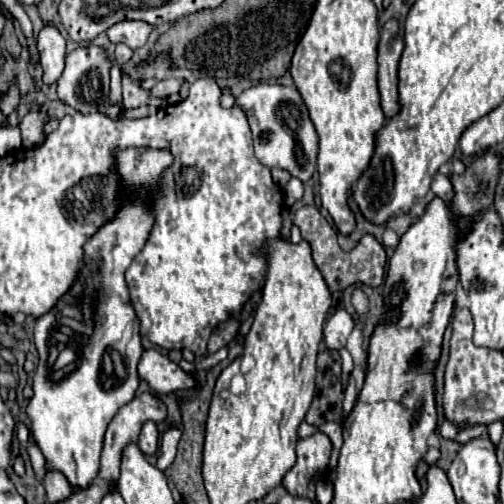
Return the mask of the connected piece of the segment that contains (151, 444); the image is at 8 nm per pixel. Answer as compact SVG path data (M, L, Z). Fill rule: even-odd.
M146 422L142 426L138 446L146 454L154 454L156 452L156 448L158 448L158 430L156 430L156 424L154 422Z

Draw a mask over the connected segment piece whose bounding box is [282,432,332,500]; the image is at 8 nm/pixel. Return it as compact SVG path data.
M316 432L310 438L300 438L296 446L298 460L294 468L284 476L282 486L292 496L314 498L316 482L326 474L328 460L332 452L332 442L324 432Z

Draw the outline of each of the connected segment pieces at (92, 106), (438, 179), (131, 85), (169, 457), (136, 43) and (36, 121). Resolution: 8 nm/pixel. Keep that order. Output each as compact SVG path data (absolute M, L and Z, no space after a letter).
M90 44L90 46L80 46L76 50L72 50L68 56L66 56L66 68L58 80L58 98L72 106L74 110L80 110L80 112L102 112L106 114L108 118L122 118L122 104L110 108L108 104L108 94L110 94L110 68L112 68L112 58L108 56L106 48L104 46L96 46L96 44Z
M436 174L432 180L432 192L436 196L442 196L442 200L450 200L450 196L454 196L454 190L450 188L450 180L444 174Z
M130 76L122 78L122 104L124 108L138 108L142 104L154 104L154 106L162 106L160 98L150 98L148 90L140 88L140 82L132 82Z
M172 426L172 428L168 428L168 430L164 432L162 442L160 442L158 462L156 462L156 466L158 466L160 470L166 470L166 468L174 462L174 456L176 456L176 446L178 446L180 436L182 436L182 432L180 432L180 428L176 428L176 426Z
M124 20L124 22L114 24L108 30L108 38L114 44L124 42L130 48L136 50L136 48L142 48L146 44L150 32L152 32L152 26L146 24L146 22L142 22L142 20Z
M30 110L18 124L18 128L22 130L22 146L24 148L34 148L38 144L44 142L44 134L42 134L42 126L48 120L48 114L42 110Z

